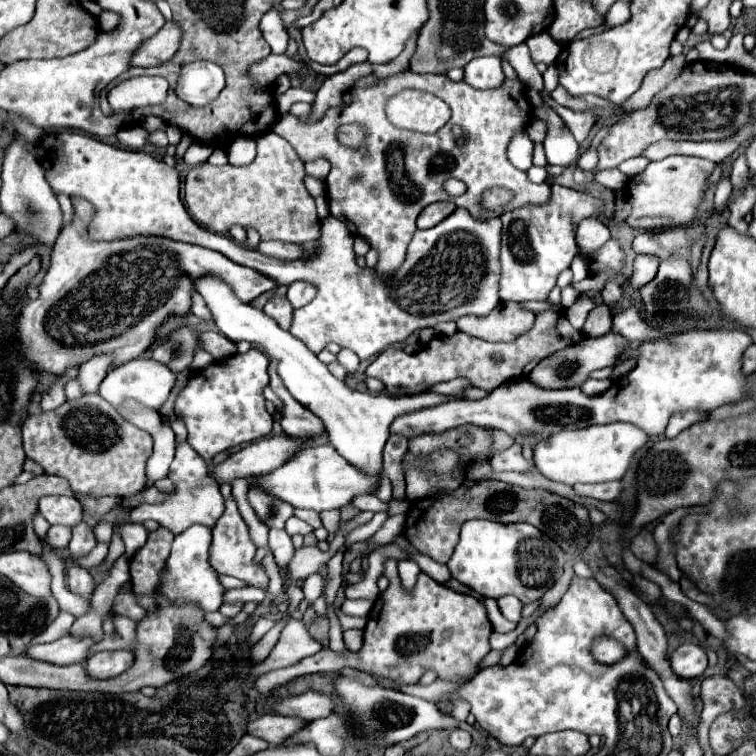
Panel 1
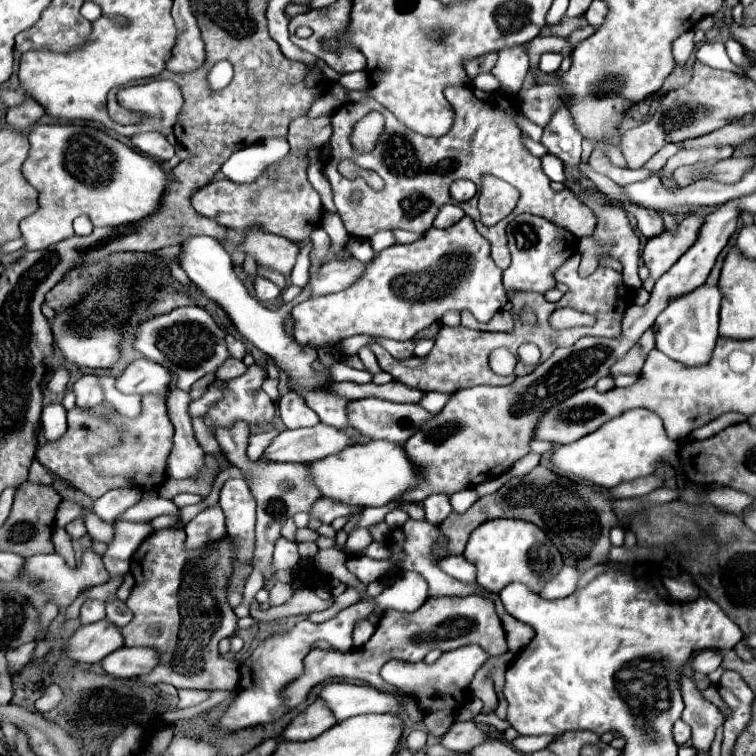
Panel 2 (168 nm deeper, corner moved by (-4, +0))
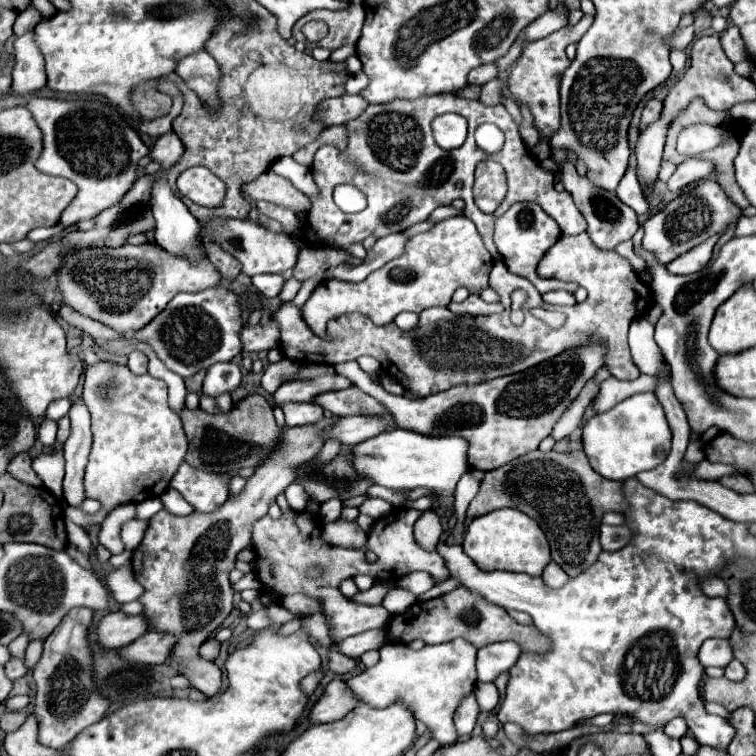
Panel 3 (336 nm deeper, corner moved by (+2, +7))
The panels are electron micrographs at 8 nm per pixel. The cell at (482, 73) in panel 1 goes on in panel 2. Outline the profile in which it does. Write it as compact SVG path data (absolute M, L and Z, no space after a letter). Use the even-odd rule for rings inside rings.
M511 47L499 51L499 59L491 71L491 75L499 81L501 89L517 93L523 85L523 79L529 71L529 59L525 47Z

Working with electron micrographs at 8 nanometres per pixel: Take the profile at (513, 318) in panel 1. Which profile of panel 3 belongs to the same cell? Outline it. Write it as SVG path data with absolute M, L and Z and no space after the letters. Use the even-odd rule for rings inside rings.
M471 294L465 302L457 304L451 302L449 310L455 314L471 314L471 316L481 316L481 314L493 314L493 312L501 312L501 304L487 304L483 302L479 296Z

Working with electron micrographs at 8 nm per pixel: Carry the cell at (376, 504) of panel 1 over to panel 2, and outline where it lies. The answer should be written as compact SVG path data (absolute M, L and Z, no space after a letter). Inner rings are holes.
M461 555L443 557L443 559L439 559L437 565L455 579L461 579L465 583L475 583L475 567L471 563L467 563Z

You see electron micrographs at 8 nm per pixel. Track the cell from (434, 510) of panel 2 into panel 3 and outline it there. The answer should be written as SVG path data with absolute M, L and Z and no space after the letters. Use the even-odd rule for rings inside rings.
M393 428L389 432L383 432L381 436L375 436L371 440L365 440L363 444L353 446L355 452L355 468L361 472L361 476L369 476L375 484L393 488L393 490L413 490L419 486L427 486L437 490L435 496L437 508L451 510L453 506L453 492L459 482L459 478L469 470L467 464L467 450L469 442L461 436L423 436L413 430Z

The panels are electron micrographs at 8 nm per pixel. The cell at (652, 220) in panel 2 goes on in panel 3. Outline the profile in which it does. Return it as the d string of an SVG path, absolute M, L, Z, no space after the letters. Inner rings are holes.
M629 166L625 176L621 178L621 184L617 186L617 196L627 206L631 206L637 214L647 214L649 212L649 204L645 200L643 188L637 184L637 176L635 176L635 168L633 166Z

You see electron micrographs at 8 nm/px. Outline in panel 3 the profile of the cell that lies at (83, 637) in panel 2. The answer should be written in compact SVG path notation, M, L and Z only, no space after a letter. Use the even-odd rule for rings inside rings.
M123 612L107 614L97 626L97 638L105 648L125 648L149 630L143 614L129 616Z

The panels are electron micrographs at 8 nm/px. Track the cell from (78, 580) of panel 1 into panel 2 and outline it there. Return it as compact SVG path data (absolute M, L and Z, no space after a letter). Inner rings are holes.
M85 599L85 603L81 605L79 621L81 623L95 623L101 619L105 619L105 603L97 601L97 599Z

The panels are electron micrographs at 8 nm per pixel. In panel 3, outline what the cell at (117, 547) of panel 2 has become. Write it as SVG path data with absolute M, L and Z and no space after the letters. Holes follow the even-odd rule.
M149 498L149 500L143 500L137 504L137 518L151 518L155 516L159 510L163 508L163 502L161 498Z

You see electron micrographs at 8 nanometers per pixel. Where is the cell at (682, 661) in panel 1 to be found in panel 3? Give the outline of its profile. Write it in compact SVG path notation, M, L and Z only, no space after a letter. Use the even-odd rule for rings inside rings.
M725 638L705 640L699 650L699 660L703 666L719 666L725 668L733 660L733 646Z

